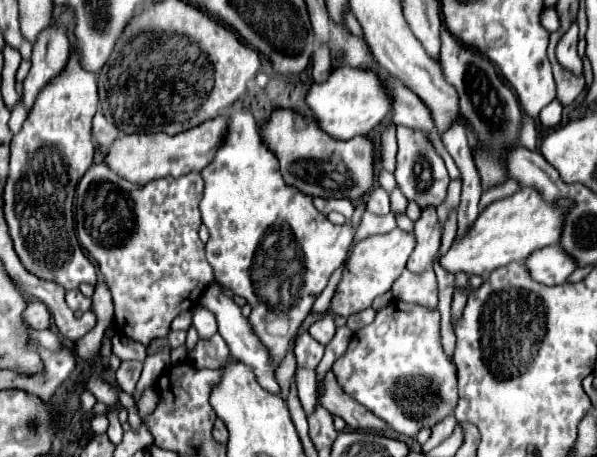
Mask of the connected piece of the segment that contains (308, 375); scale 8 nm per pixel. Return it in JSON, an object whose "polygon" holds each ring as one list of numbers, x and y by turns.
{"polygon":[[296,369,296,385,298,385,298,397,300,403,308,413,316,409,316,373,312,369]]}

